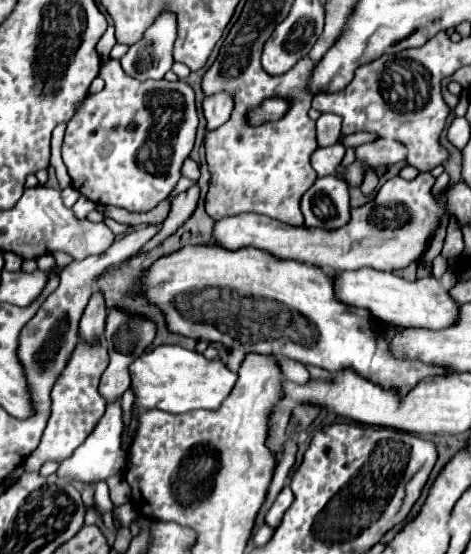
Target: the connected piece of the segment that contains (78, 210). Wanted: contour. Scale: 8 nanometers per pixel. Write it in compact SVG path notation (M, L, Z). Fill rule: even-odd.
M81 196L77 202L75 202L75 206L73 206L73 212L75 212L75 216L79 218L79 220L85 220L87 218L87 214L91 212L91 210L95 210L95 202L91 202L91 200L87 200L85 196Z

